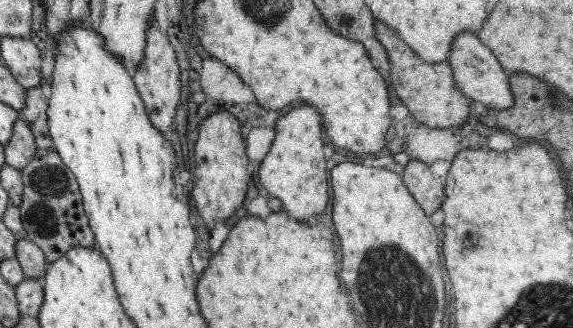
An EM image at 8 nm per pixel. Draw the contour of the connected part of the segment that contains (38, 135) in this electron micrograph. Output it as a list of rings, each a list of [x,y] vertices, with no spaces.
[[[40,86],[26,88],[25,107],[18,111],[18,117],[32,129],[38,148],[53,148],[54,143],[47,123],[48,99]]]

